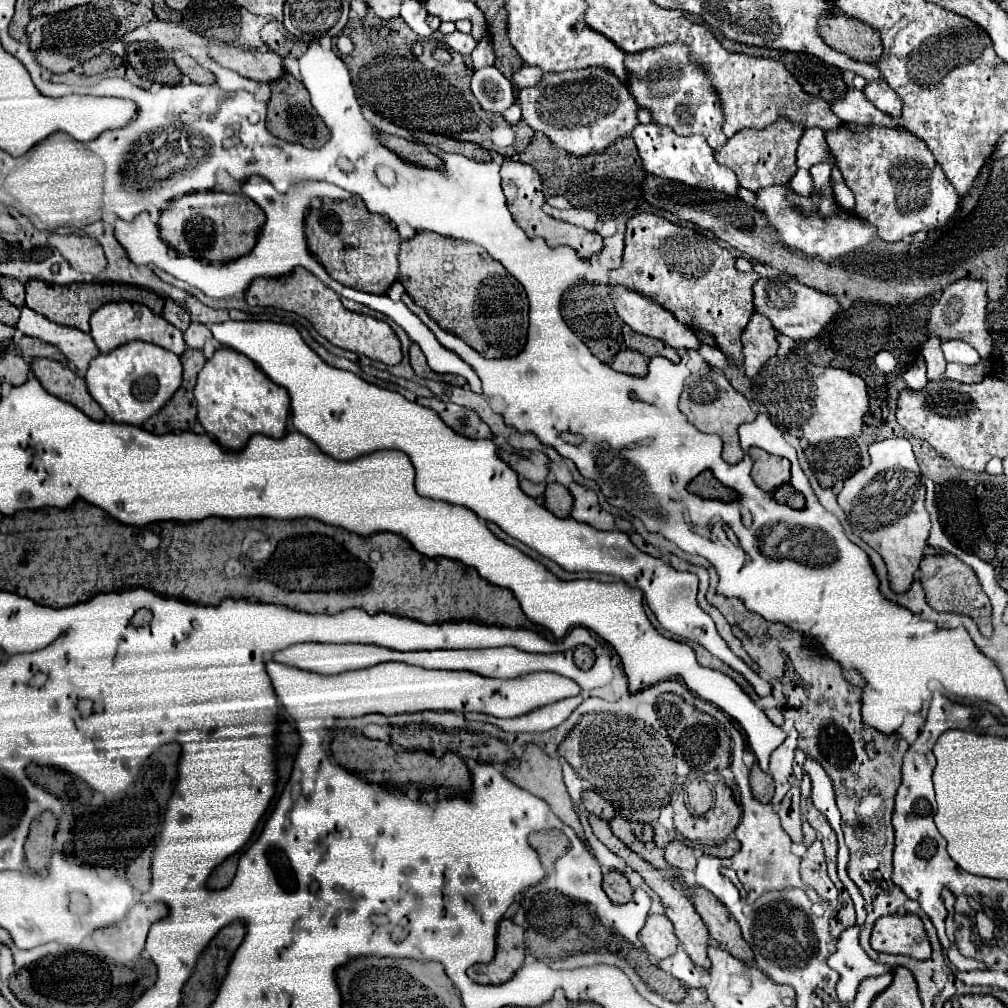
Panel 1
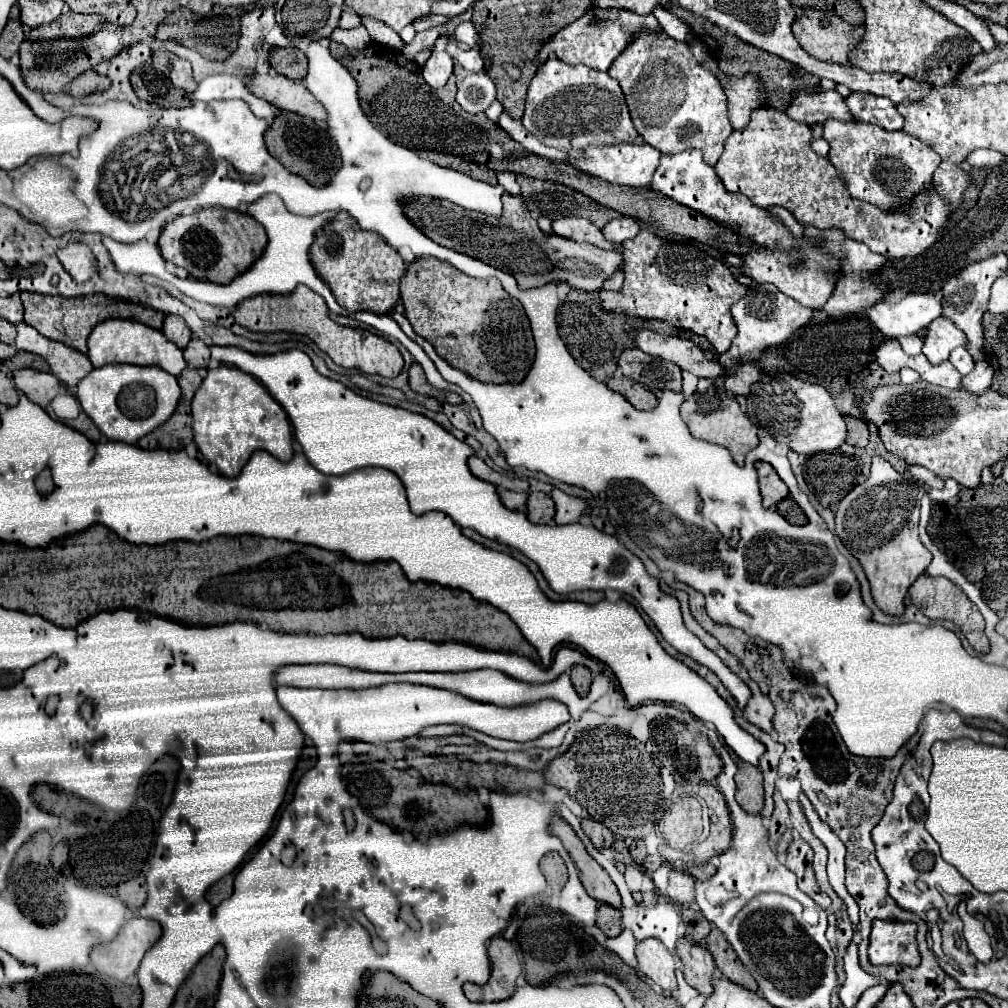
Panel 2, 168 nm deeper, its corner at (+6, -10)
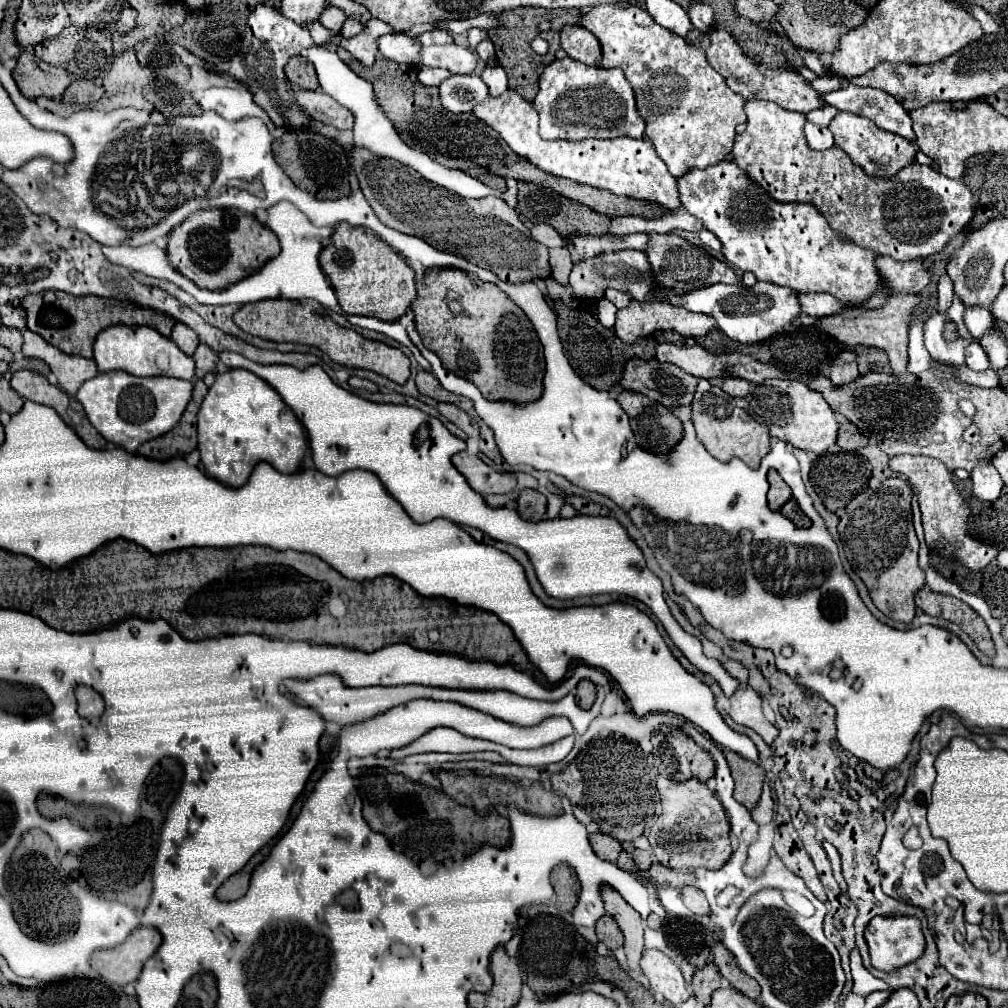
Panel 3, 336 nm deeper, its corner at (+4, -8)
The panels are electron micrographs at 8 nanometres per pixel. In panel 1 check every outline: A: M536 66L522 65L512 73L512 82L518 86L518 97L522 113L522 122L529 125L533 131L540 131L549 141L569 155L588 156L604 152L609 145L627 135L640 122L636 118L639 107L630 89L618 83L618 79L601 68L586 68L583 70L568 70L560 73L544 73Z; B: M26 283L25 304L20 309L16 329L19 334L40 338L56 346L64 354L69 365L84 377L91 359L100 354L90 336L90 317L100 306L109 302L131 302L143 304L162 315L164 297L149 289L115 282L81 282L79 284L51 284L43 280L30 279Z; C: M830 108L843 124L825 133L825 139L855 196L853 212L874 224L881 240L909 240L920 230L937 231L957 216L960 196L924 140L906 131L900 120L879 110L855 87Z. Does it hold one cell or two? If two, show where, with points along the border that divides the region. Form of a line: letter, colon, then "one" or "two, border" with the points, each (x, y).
A: two, border (543, 72), (537, 83), (518, 89)
B: two, border (24, 305), (52, 321), (77, 327), (89, 333)
C: two, border (843, 123), (877, 124), (905, 131)

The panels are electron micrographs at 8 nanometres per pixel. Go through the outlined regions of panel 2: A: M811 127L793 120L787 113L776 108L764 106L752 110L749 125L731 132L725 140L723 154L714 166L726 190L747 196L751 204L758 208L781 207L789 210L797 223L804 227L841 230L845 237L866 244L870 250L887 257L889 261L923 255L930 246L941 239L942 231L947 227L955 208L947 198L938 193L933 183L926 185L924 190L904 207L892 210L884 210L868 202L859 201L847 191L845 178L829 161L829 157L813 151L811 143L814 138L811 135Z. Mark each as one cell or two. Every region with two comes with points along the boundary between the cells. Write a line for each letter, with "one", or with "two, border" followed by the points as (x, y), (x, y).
A: one

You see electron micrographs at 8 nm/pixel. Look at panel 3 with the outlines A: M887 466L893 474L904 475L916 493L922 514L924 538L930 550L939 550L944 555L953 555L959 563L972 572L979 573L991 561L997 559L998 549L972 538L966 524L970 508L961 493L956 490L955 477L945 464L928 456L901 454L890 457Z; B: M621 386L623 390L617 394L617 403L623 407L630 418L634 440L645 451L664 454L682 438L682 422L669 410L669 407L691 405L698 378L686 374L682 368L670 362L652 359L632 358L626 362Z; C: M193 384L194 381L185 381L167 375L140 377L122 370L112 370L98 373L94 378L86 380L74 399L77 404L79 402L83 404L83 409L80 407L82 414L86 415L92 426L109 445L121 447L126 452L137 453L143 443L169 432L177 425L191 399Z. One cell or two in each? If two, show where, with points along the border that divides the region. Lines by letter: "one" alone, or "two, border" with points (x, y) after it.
A: one
B: two, border (623, 389), (639, 391), (668, 407)
C: one

